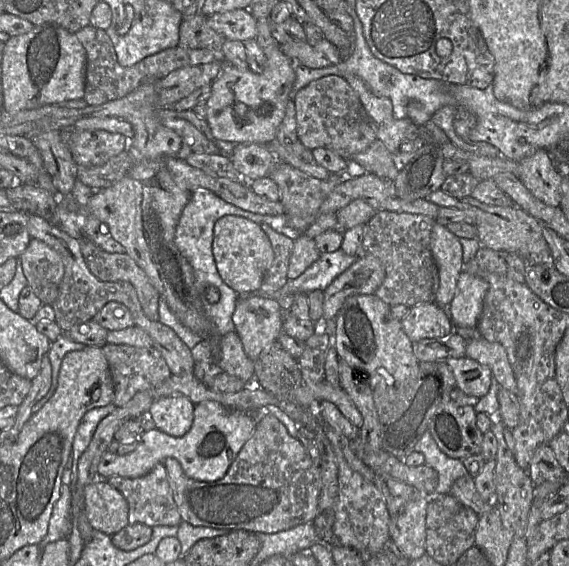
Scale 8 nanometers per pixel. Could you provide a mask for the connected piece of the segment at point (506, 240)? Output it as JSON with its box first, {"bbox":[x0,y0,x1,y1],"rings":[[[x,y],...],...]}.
{"bbox":[425,190,551,263],"rings":[[[442,190],[430,193],[425,199],[439,207],[453,207],[466,212],[475,220],[477,239],[483,247],[494,251],[516,253],[534,263],[550,263],[551,253],[543,236],[542,224],[517,206],[503,207],[484,204],[473,197],[456,198]]]}

